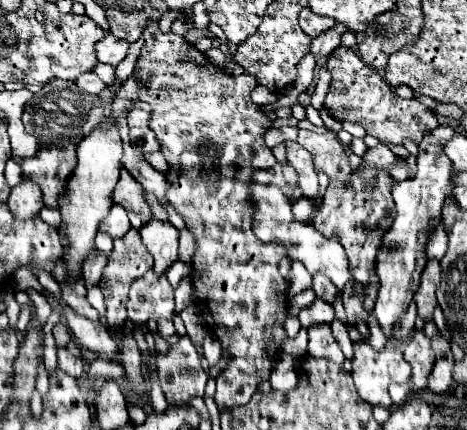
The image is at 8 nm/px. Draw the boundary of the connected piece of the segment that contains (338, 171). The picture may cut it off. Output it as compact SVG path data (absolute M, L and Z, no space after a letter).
M300 131L298 143L312 153L316 171L326 171L328 177L332 179L348 181L352 173L350 161L332 131L324 131L324 133Z

